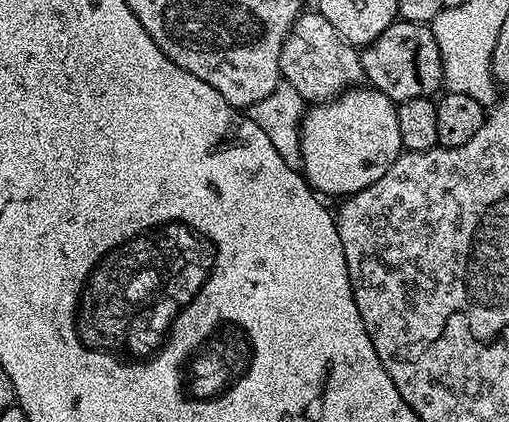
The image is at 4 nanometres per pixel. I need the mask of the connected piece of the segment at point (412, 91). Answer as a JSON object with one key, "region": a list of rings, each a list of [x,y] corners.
{"region":[[[396,19],[393,24],[386,26],[386,30],[382,30],[382,34],[378,34],[378,38],[374,38],[374,42],[363,45],[360,61],[364,80],[393,102],[419,96],[435,97],[444,83],[438,42],[427,24]]]}

